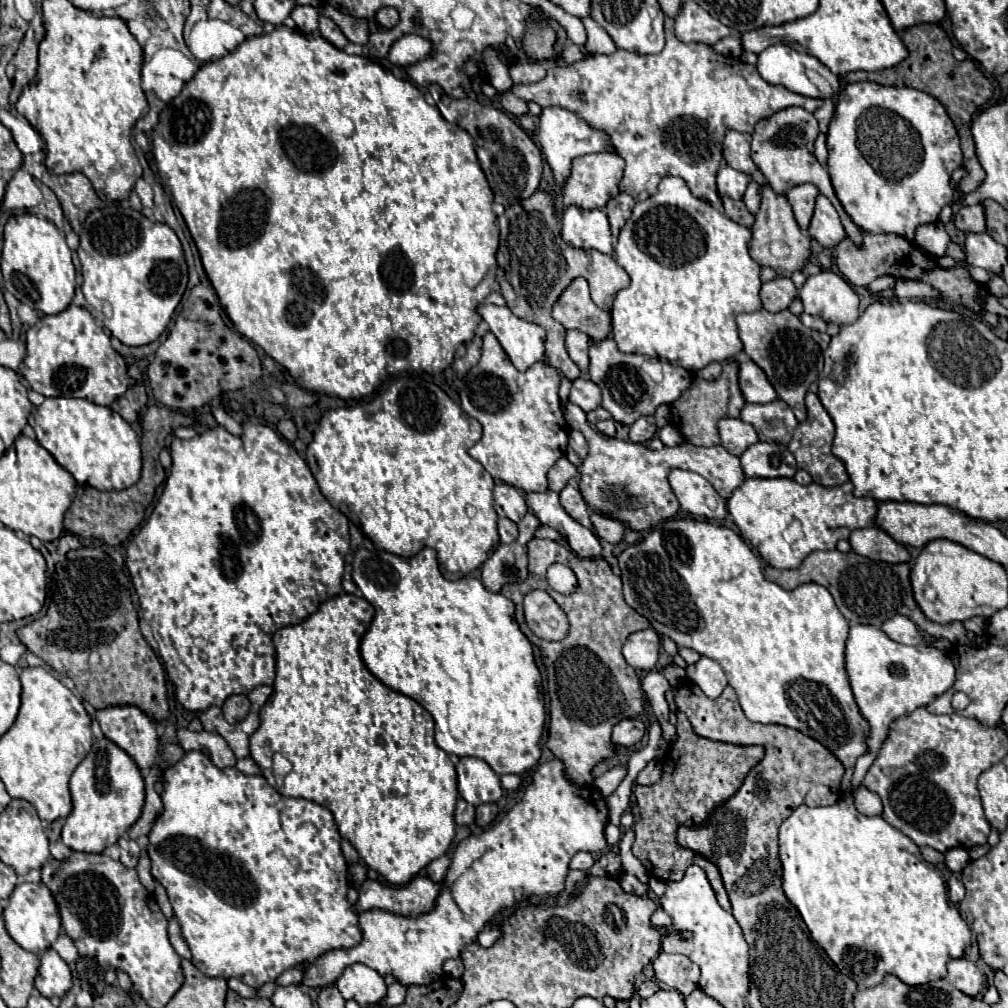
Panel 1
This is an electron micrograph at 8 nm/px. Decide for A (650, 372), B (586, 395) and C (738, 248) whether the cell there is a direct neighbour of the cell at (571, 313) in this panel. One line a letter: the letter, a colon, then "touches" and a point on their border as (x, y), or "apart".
A: touches (600, 339)
B: apart
C: touches (611, 322)

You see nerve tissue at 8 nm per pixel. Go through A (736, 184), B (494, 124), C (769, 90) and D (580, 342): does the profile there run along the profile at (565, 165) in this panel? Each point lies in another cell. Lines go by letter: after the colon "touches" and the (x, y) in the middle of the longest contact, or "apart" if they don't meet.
A: apart
B: touches (540, 149)
C: touches (586, 122)
D: apart

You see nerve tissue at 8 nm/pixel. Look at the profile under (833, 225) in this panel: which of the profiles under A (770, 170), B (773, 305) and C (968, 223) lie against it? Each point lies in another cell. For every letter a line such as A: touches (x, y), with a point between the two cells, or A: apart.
A: touches (837, 211)
B: apart
C: apart

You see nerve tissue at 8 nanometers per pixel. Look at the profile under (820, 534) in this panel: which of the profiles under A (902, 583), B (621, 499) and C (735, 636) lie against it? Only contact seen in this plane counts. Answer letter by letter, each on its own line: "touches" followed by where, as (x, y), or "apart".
A: touches (801, 564)
B: touches (736, 489)
C: touches (744, 539)

